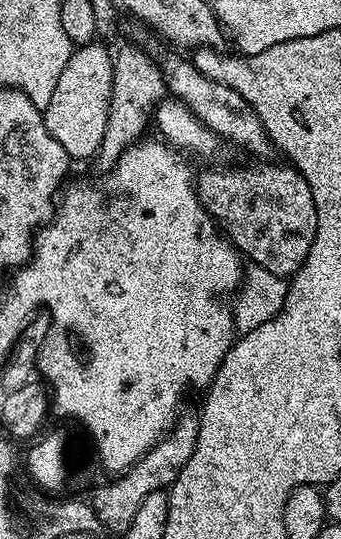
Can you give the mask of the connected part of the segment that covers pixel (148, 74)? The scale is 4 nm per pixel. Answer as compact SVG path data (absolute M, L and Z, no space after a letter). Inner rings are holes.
M130 45L121 47L113 55L113 88L109 98L107 125L103 133L101 148L95 156L108 169L117 162L133 143L138 142L150 130L151 120L157 110L157 104L166 98L165 82L161 77L158 60L145 52L144 47Z

